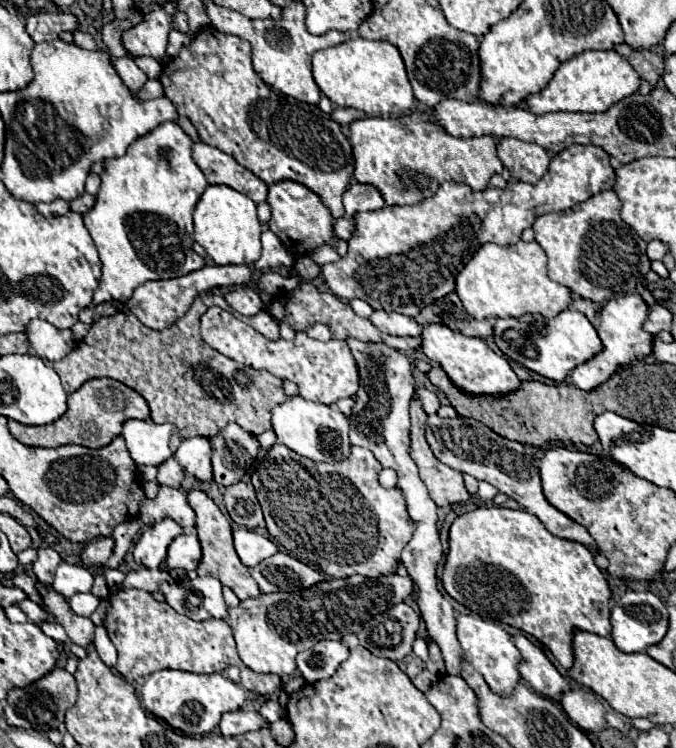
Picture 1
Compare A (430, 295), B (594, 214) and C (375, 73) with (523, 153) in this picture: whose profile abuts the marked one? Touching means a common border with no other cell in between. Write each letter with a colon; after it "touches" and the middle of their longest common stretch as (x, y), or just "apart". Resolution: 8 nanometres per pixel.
A: touches (539, 179)
B: apart
C: apart

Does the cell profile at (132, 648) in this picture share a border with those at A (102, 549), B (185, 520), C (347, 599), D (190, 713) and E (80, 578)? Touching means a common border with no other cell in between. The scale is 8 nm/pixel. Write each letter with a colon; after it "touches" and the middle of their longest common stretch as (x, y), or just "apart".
A: apart
B: apart
C: touches (240, 657)
D: touches (183, 670)
E: apart

